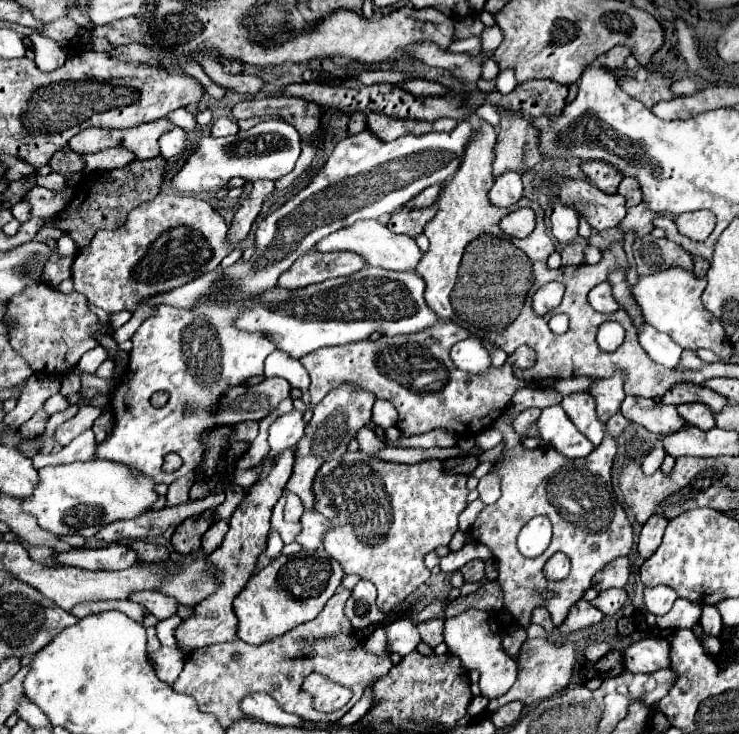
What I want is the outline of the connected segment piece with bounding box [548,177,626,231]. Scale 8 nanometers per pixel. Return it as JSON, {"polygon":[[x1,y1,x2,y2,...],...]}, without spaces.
{"polygon":[[550,177,550,183,554,183,560,191,560,199,582,213,590,227,602,231,608,227,620,225,620,221,626,217,626,199,618,193,608,195,596,189,594,185,586,181,576,179,562,179,562,177]]}

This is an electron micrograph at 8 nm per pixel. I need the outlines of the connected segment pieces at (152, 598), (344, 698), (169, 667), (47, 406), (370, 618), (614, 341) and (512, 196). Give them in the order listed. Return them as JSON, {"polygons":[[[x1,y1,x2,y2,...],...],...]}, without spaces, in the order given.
{"polygons":[[[138,591,138,593,132,593,130,599,144,605,148,609,148,613,152,613,158,619,168,619,168,617,176,615,176,611,178,611,176,599,162,595,158,591]],[[310,673,304,683,302,690,308,691,316,699,316,709,320,711,330,711,330,709,340,709,352,697,350,689,332,682,318,673]],[[162,647,160,651,150,655,152,667,156,671,156,675,172,685,178,678,185,663,185,656,178,649,170,649,170,647]],[[58,393,58,395,54,395,54,397,50,397,46,403,44,403,44,411,46,411,46,415,50,417,50,415,54,415,54,413,58,413,58,411,64,411,68,407,68,403,66,403,66,399]],[[358,581,346,603,346,617,352,625,368,627,384,619,384,613,376,607,376,587,370,581]],[[614,321,602,323,596,337,599,347,606,352,615,351,621,345,623,339,624,331,622,325,614,323]],[[506,171,504,175,498,175,490,193,488,193,490,201,498,207,510,207,514,205,520,197,522,197,522,181,520,181,520,173,512,173]]]}

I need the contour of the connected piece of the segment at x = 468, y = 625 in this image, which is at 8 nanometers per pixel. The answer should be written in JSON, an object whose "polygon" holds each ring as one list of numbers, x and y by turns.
{"polygon":[[468,609,468,611,460,613,458,617,446,619,444,621,444,643,448,645,448,651,452,655,462,659,462,665,466,669,480,671,482,697,496,699,496,697,504,695,514,685,518,665,516,665,516,661,512,657,506,655,504,647,502,647,502,631,494,621,490,621,486,611]]}

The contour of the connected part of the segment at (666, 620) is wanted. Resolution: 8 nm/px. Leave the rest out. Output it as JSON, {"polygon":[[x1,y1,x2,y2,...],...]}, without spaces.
{"polygon":[[676,599,674,607,670,613,656,617,656,623,660,629,668,629,668,627,692,627,696,625,700,619,700,605,692,603,688,599]]}

